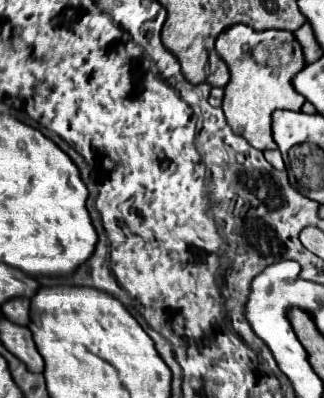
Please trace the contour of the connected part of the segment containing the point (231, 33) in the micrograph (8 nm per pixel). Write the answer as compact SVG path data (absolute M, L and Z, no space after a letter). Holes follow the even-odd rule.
M234 25L216 39L216 51L226 61L232 75L230 83L224 87L224 101L222 101L222 109L232 131L242 135L252 147L260 151L278 149L272 139L272 113L276 109L300 111L300 107L306 101L302 95L296 93L292 85L296 73L300 73L306 67L300 43L290 31L284 29L254 31L248 25ZM284 43L290 43L292 47L292 57L288 63L280 63L278 59L286 51Z

